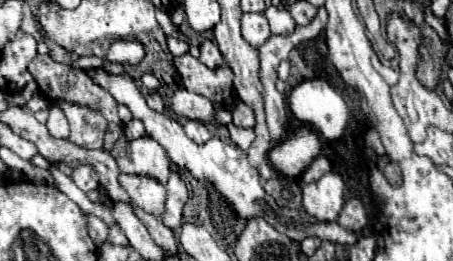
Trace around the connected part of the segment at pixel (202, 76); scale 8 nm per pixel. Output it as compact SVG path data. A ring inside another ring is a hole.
M190 53L174 57L174 65L180 75L182 85L188 91L198 91L200 95L204 95L216 103L222 103L226 97L230 97L234 93L234 89L232 89L234 75L228 67L208 69L204 63L194 59Z

